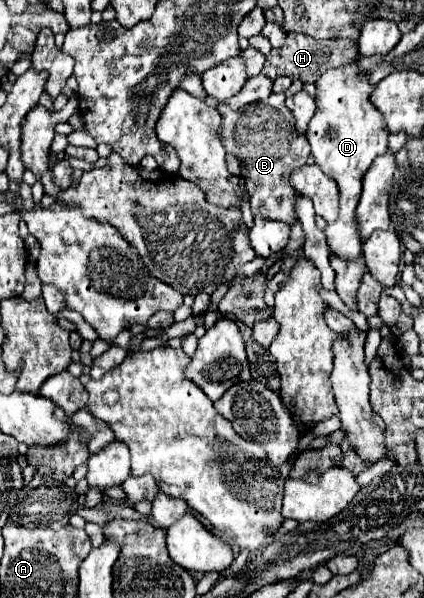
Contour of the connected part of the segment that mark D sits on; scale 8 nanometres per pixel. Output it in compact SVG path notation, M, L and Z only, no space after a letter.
M355 63L341 67L341 69L329 69L323 73L323 77L317 79L317 111L309 121L307 129L307 141L311 145L315 163L321 167L321 171L329 177L333 177L339 185L339 217L335 223L325 227L325 237L329 243L331 253L337 257L343 257L345 261L355 261L355 257L361 255L361 235L359 235L359 223L355 217L355 209L361 197L361 179L365 171L371 167L373 159L387 149L387 127L383 125L381 113L371 105L369 95L373 87L367 83L367 75L359 73L359 67Z

